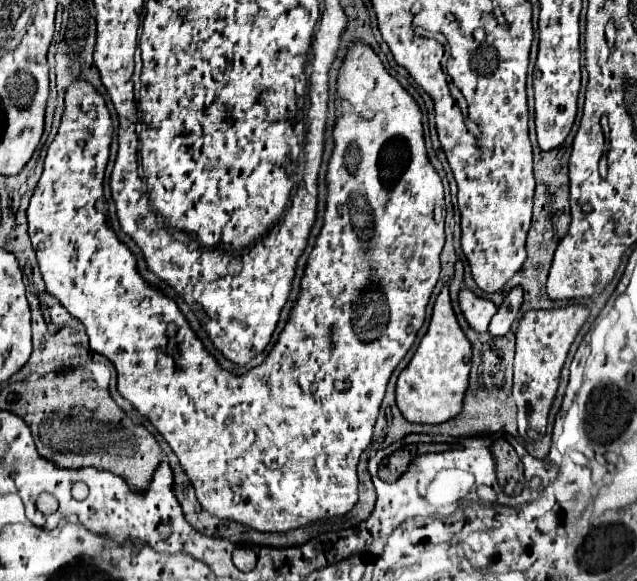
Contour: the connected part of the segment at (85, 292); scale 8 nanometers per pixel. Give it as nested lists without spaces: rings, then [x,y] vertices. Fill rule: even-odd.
[[[351,42],[347,46],[343,66],[339,68],[339,78],[337,78],[335,108],[337,108],[337,112],[335,112],[337,118],[335,118],[335,128],[333,128],[333,154],[331,154],[331,160],[327,166],[327,176],[325,176],[327,178],[327,206],[325,206],[325,216],[323,216],[323,228],[315,240],[313,250],[333,250],[339,260],[335,260],[335,262],[325,260],[325,264],[315,266],[315,270],[311,266],[311,272],[309,272],[309,264],[307,264],[303,282],[299,286],[297,300],[291,308],[291,314],[289,314],[289,320],[287,320],[283,332],[279,334],[279,338],[277,338],[275,346],[271,348],[271,352],[267,354],[267,358],[259,366],[247,370],[245,374],[231,374],[217,364],[215,356],[205,350],[203,342],[191,330],[191,326],[189,326],[187,318],[183,316],[183,312],[179,310],[177,302],[173,298],[165,296],[159,288],[151,286],[139,274],[135,254],[117,238],[113,228],[107,224],[105,210],[99,204],[103,200],[103,178],[105,178],[105,168],[109,162],[113,124],[111,124],[111,116],[109,116],[109,110],[107,110],[103,96],[89,82],[83,82],[83,78],[73,80],[73,84],[65,92],[65,110],[63,110],[63,118],[59,124],[59,132],[57,132],[55,140],[49,144],[49,150],[45,156],[43,176],[41,176],[41,180],[31,196],[31,204],[27,208],[29,236],[31,236],[33,248],[37,252],[37,260],[39,260],[39,268],[41,268],[47,292],[51,296],[59,298],[59,302],[67,308],[67,312],[85,324],[91,348],[115,364],[117,376],[119,376],[117,388],[119,388],[121,396],[127,398],[163,434],[167,444],[177,454],[177,458],[179,458],[185,474],[189,476],[193,488],[197,490],[195,492],[197,500],[211,516],[235,520],[235,522],[251,526],[259,532],[289,532],[293,528],[311,524],[313,520],[339,518],[355,506],[357,496],[359,496],[359,480],[357,480],[359,456],[371,442],[375,418],[379,414],[379,406],[381,406],[381,400],[383,400],[383,394],[387,388],[387,380],[389,380],[391,372],[395,370],[395,366],[405,358],[405,354],[409,352],[409,348],[415,342],[419,328],[423,326],[425,308],[427,308],[429,296],[439,280],[439,270],[441,270],[439,254],[441,254],[441,248],[445,244],[445,232],[443,232],[445,198],[443,198],[441,176],[437,174],[437,170],[433,168],[433,164],[429,162],[427,152],[425,152],[421,110],[419,110],[417,102],[413,100],[413,96],[385,70],[383,62],[379,60],[375,50],[367,42]],[[405,250],[411,250],[411,256],[405,256]],[[337,382],[347,382],[349,388],[339,392],[335,388]]]

